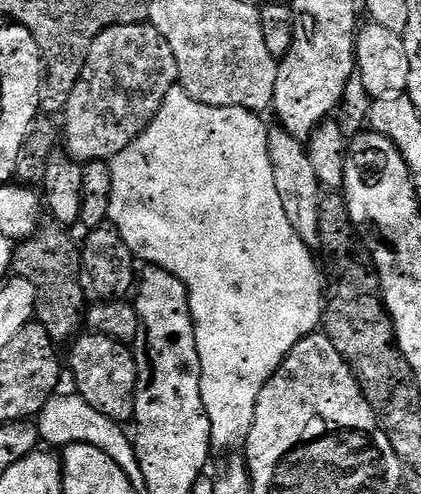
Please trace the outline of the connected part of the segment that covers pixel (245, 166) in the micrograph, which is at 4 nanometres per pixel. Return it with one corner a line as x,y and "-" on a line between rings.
176,87
169,91
169,95
165,95
165,103
161,103
161,107
157,111
157,115
149,123
149,127
145,127
145,131
137,139
133,139
133,143
129,143
129,147
125,147
125,151
121,151
116,157
112,157
109,164
111,167
111,175
113,177
113,187
111,198
109,199
109,221
115,226
116,231
121,235
121,239
125,243
125,247
129,247
132,258
138,259
140,262
146,263
148,266
164,269
169,271
177,279
181,279
181,283
187,288
187,298
189,299
189,307
191,308
191,318
195,324
195,342
197,343
197,355
199,356
199,386
201,387
201,399
203,406
207,412
209,419
209,427
211,428
211,444
216,450
219,449
235,449
246,446
247,436
249,435
249,427
253,427
253,411
257,407
257,399
261,395
263,385
269,383
269,379
277,371
277,367
281,365
285,359
285,355
289,355
289,351
293,351
293,347
297,347
297,343
301,343
303,337
308,337
310,333
316,332
320,328
323,320
323,295
325,292
325,278
321,272
320,262
317,260
316,254
313,252
312,246
307,245
301,235
297,235
297,231
293,231
293,223
289,223
289,215
285,215
285,207
281,207
281,195
277,195
277,183
273,179
273,163
269,163
269,147
267,146
267,131
268,126
263,125
264,118
260,114
252,113
250,109
242,109
241,107
213,107
201,103
197,99
193,99
181,87

